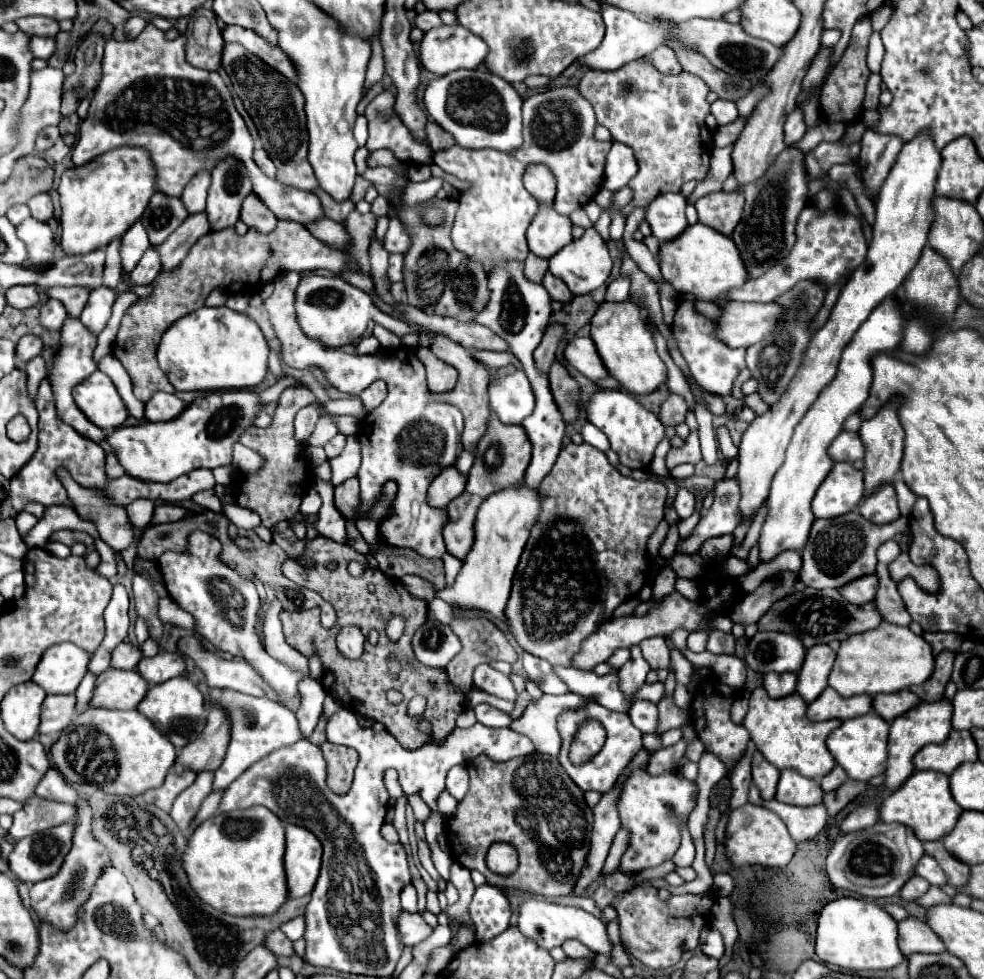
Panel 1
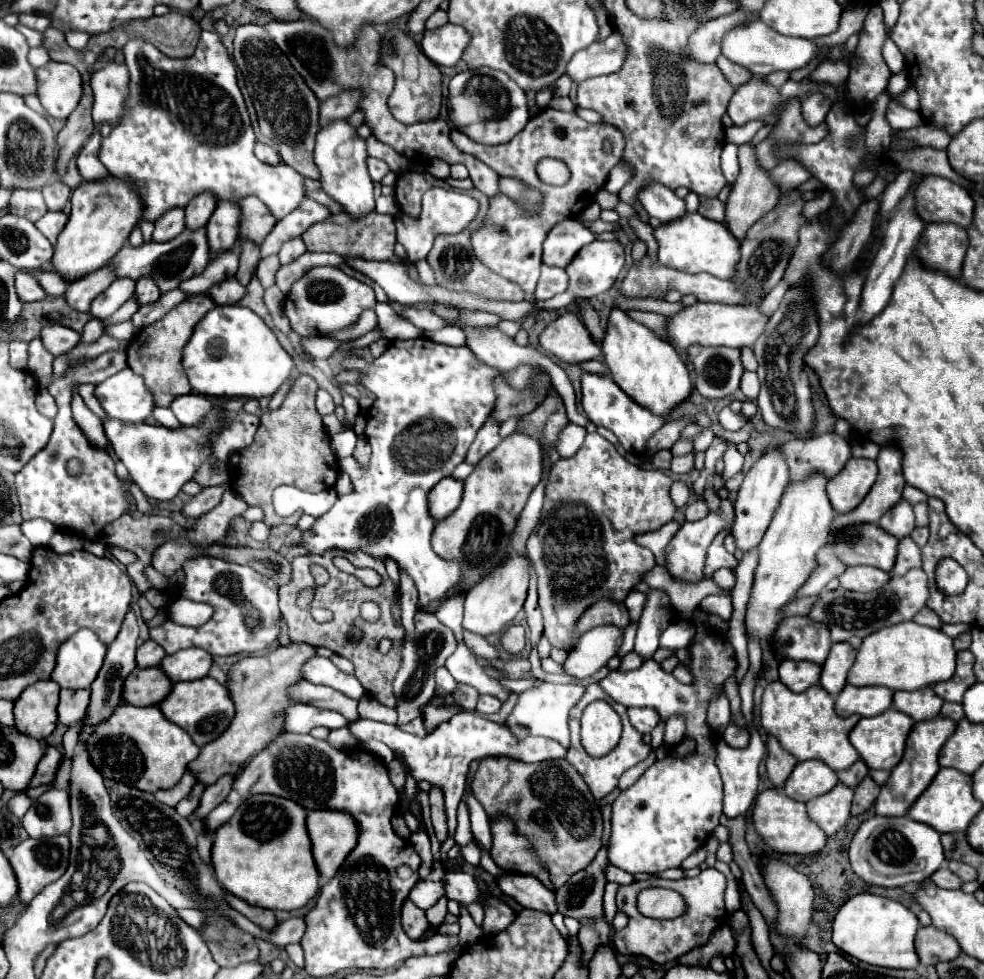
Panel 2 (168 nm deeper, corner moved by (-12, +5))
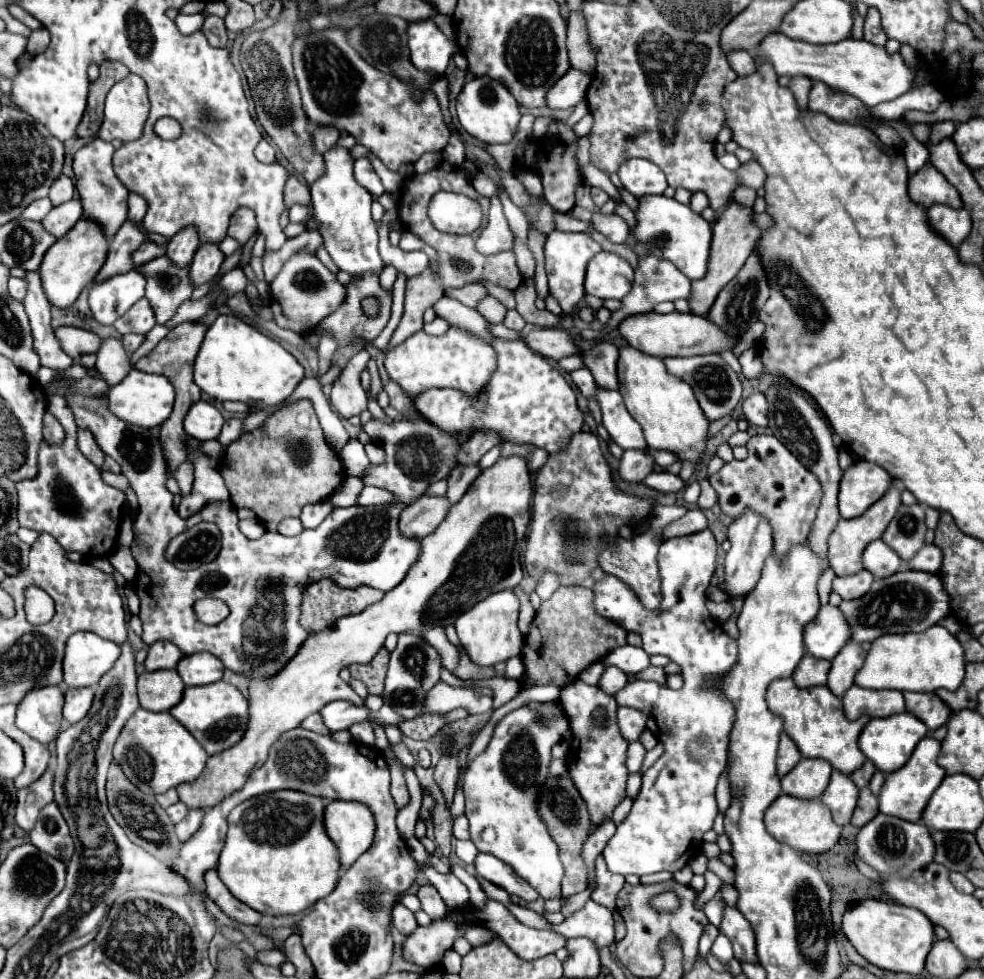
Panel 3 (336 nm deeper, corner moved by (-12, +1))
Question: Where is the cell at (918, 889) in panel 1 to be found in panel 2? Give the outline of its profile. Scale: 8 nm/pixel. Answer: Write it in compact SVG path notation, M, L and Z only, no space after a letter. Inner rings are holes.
M945 866L939 868L935 874L931 874L929 880L933 884L937 884L939 888L959 888L961 886L961 880L953 872L949 872L949 868L945 868Z

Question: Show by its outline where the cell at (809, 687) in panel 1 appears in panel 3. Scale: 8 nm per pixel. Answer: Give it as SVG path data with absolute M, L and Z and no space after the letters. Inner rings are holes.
M849 642L833 660L831 660L831 670L829 670L829 680L827 686L835 696L843 696L849 686L855 682L855 674L865 662L867 652L861 648L861 644Z

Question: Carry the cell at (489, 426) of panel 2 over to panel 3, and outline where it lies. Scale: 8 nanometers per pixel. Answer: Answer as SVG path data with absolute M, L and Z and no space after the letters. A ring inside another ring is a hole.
M473 466L473 468L453 468L453 472L451 472L449 478L447 478L445 498L447 498L451 504L459 502L477 476L479 476L479 468L477 468L477 466Z

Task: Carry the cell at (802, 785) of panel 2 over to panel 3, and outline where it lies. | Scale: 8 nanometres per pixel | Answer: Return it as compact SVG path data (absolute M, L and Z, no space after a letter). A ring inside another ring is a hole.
M803 758L781 778L783 792L797 798L817 798L827 788L831 770L831 764L823 758Z

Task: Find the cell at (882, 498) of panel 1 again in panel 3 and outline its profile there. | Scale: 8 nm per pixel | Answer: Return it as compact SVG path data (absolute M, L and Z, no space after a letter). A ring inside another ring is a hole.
M901 504L895 518L883 534L883 542L899 554L901 560L909 562L919 548L925 544L925 506L923 504Z

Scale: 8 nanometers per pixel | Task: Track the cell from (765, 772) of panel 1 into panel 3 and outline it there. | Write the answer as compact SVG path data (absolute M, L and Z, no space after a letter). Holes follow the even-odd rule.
M783 732L781 740L779 740L779 754L777 754L777 774L785 776L789 770L793 770L797 766L797 762L801 760L801 752L795 746L793 740L789 740L789 736Z

